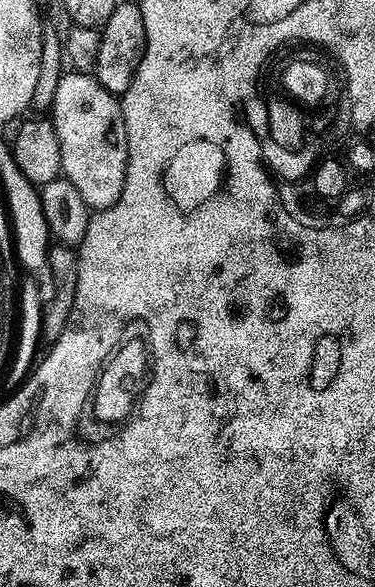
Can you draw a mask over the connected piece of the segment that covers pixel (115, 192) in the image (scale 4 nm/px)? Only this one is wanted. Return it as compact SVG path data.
M65 71L65 76L51 89L50 119L58 134L62 150L63 179L69 180L82 194L89 209L114 206L122 194L124 171L128 161L128 139L122 115L122 104L113 93L106 91L95 75Z

